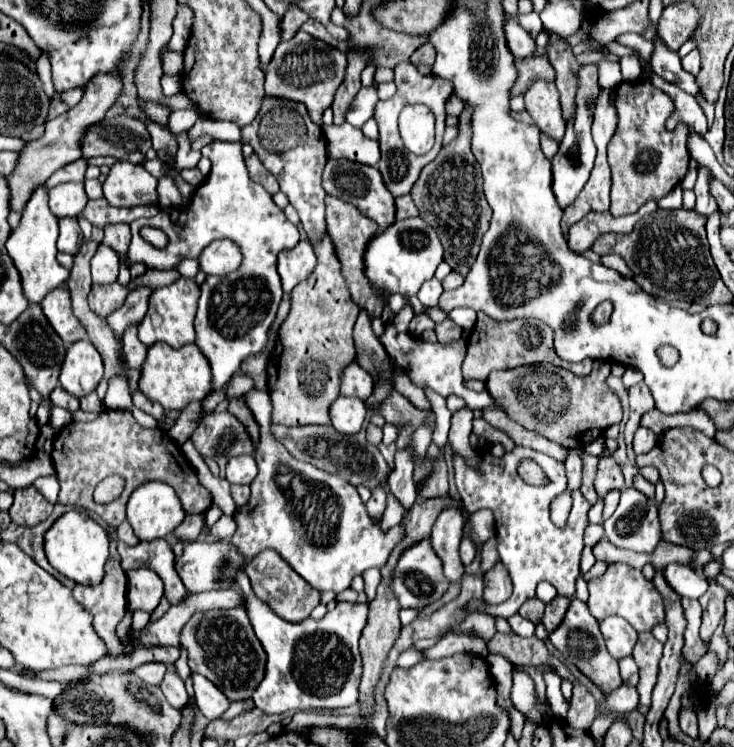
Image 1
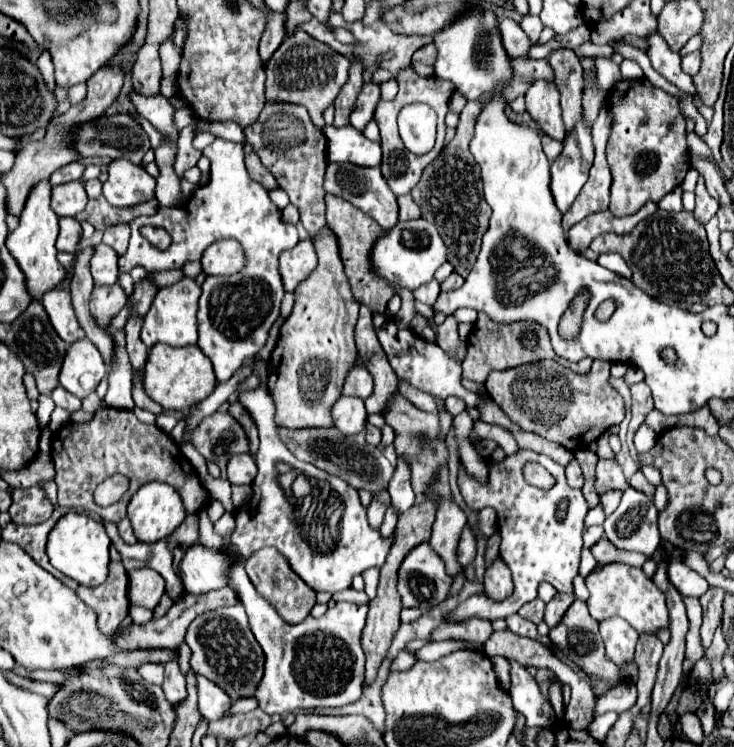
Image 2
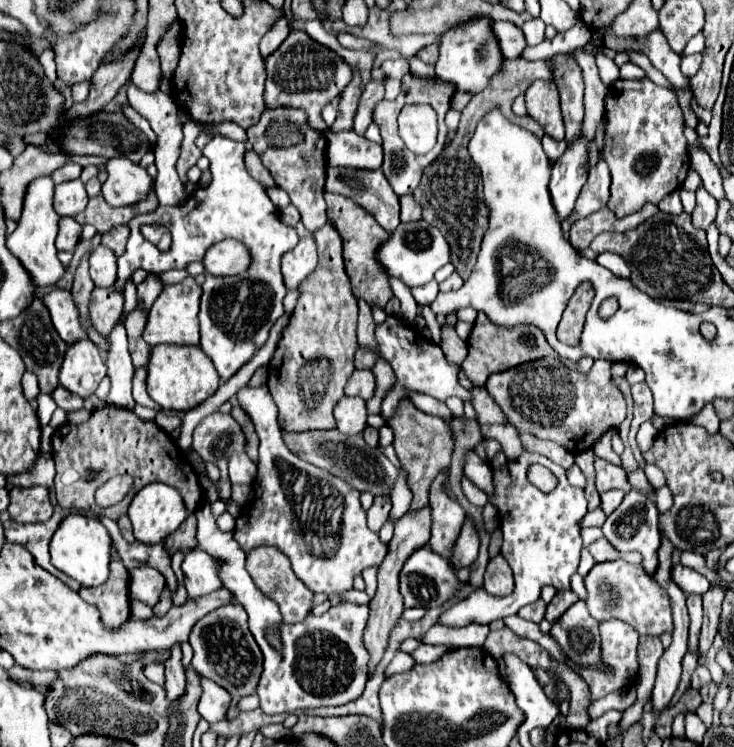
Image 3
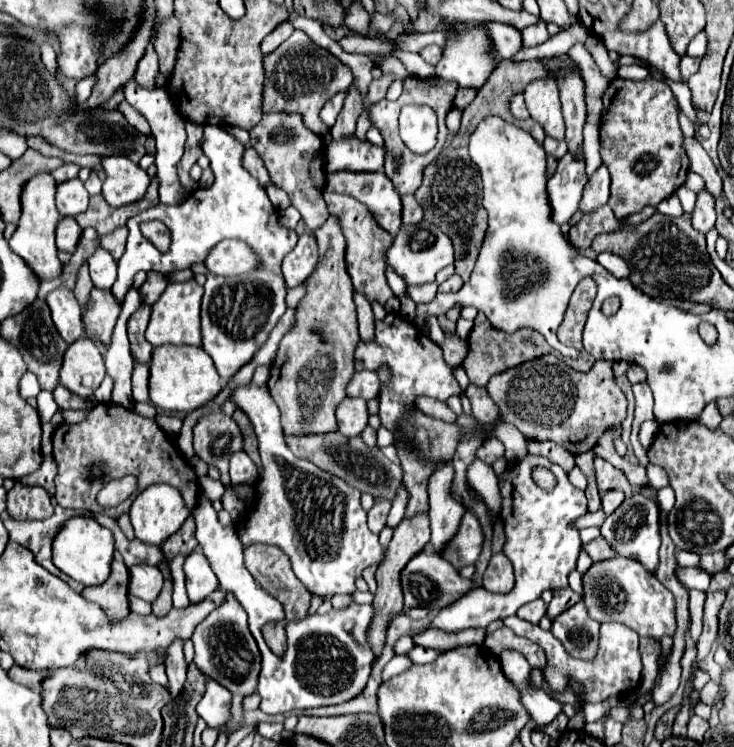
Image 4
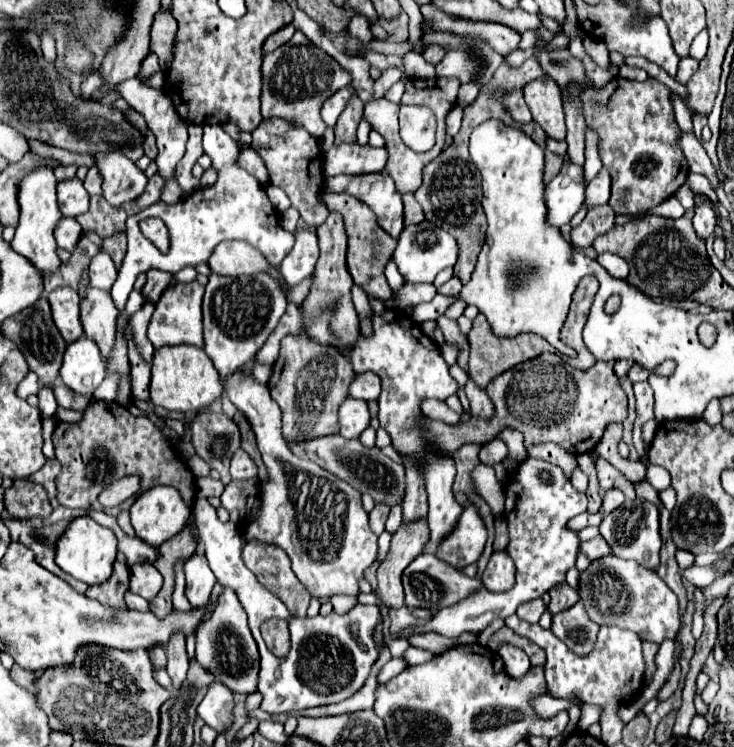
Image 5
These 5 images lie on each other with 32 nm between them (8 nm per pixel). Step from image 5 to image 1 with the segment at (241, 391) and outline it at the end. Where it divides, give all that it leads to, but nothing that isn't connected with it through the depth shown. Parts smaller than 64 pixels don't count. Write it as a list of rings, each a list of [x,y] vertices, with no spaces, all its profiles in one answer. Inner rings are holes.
[[[250,390],[244,396],[246,406],[252,410],[260,426],[260,446],[254,454],[258,464],[258,476],[252,482],[252,496],[248,504],[236,508],[234,520],[238,524],[230,542],[240,550],[244,558],[256,556],[264,548],[276,548],[280,556],[318,592],[332,590],[342,592],[350,588],[352,578],[372,566],[384,566],[392,548],[404,534],[402,526],[394,526],[390,532],[382,532],[374,524],[362,504],[356,488],[336,474],[328,474],[312,464],[296,460],[272,434],[272,400],[268,390]],[[294,478],[302,478],[314,496],[308,498],[308,512],[304,510],[304,498],[294,494]]]

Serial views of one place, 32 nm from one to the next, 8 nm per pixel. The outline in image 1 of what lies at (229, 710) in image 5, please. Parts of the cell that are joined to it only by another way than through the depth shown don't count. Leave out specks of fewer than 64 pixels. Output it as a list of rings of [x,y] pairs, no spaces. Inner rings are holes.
[[[194,674],[192,678],[194,678],[194,692],[196,692],[196,706],[198,706],[198,710],[208,720],[220,718],[228,710],[230,700],[208,678],[204,678],[200,674]]]

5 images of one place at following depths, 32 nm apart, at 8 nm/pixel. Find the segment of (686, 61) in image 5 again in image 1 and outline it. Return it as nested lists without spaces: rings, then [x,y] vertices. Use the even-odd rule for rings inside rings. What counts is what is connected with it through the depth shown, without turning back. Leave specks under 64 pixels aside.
[[[692,50],[688,56],[682,58],[682,68],[690,74],[698,74],[700,72],[700,52],[698,50]]]

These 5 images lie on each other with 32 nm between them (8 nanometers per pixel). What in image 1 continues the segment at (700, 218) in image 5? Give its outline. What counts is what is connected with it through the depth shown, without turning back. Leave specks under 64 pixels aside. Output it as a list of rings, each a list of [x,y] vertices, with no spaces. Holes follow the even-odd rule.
[[[698,170],[698,180],[694,186],[694,194],[696,194],[696,212],[704,218],[708,218],[710,214],[714,214],[718,210],[716,200],[712,198],[712,194],[708,192],[708,170]]]

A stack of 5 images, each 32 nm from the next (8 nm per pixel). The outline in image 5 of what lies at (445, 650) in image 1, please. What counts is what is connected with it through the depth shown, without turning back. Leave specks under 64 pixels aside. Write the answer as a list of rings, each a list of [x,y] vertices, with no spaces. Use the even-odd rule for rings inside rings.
[[[408,648],[408,650],[402,654],[402,658],[404,658],[404,662],[406,662],[408,666],[416,666],[416,664],[424,664],[424,662],[432,660],[434,654],[426,652],[426,650],[420,650],[420,648]]]

